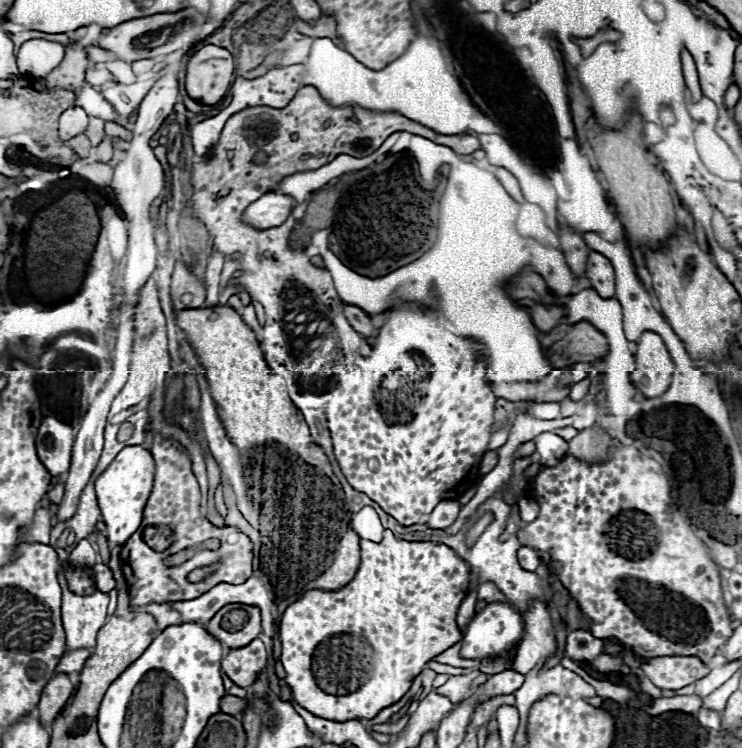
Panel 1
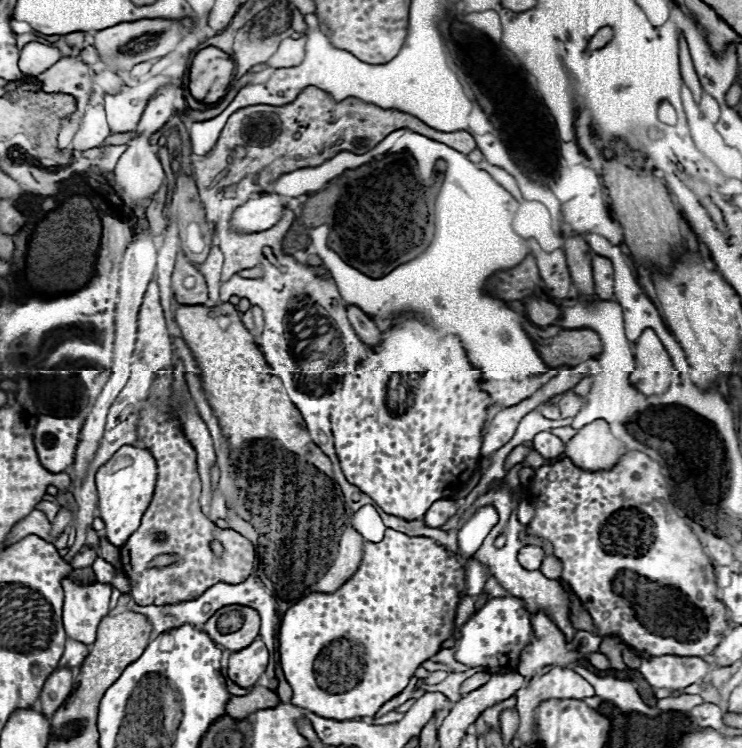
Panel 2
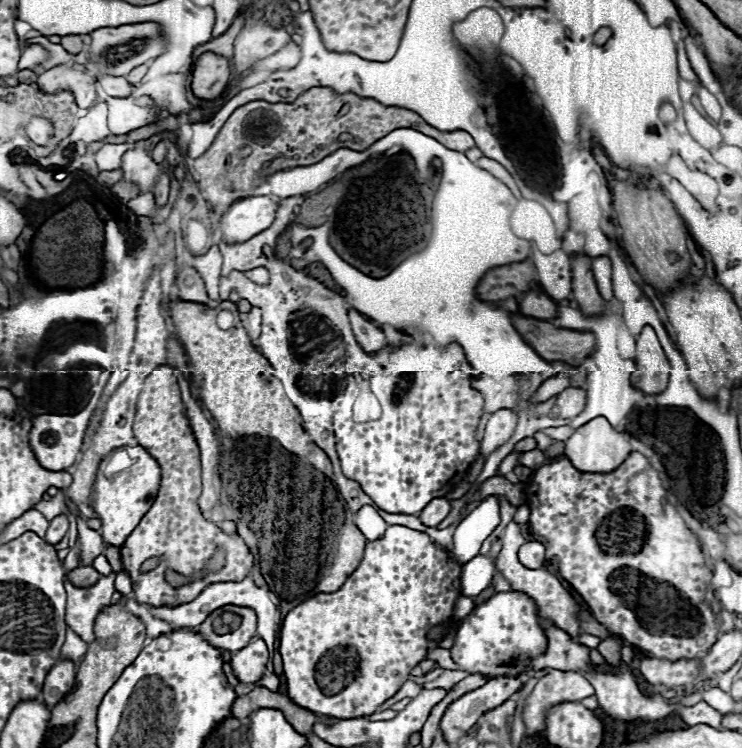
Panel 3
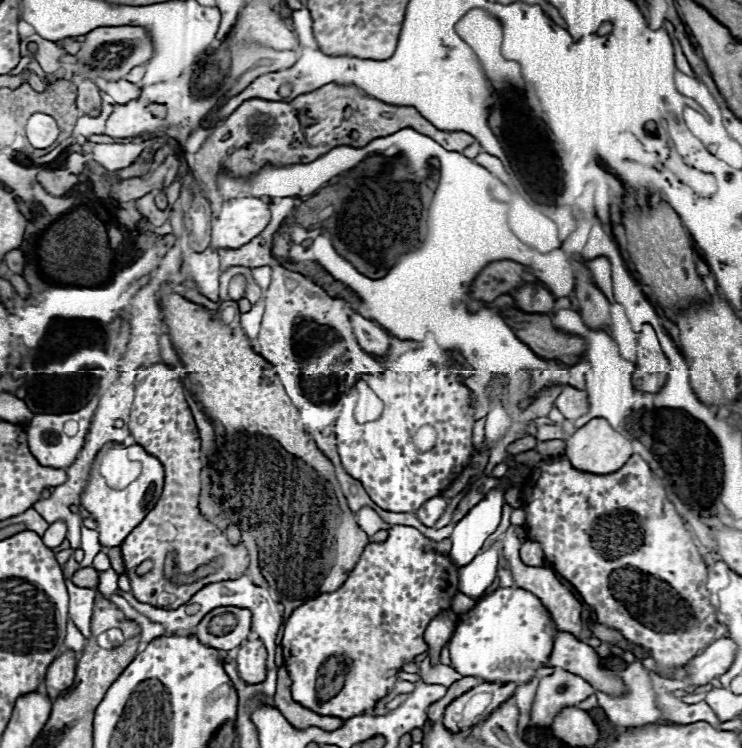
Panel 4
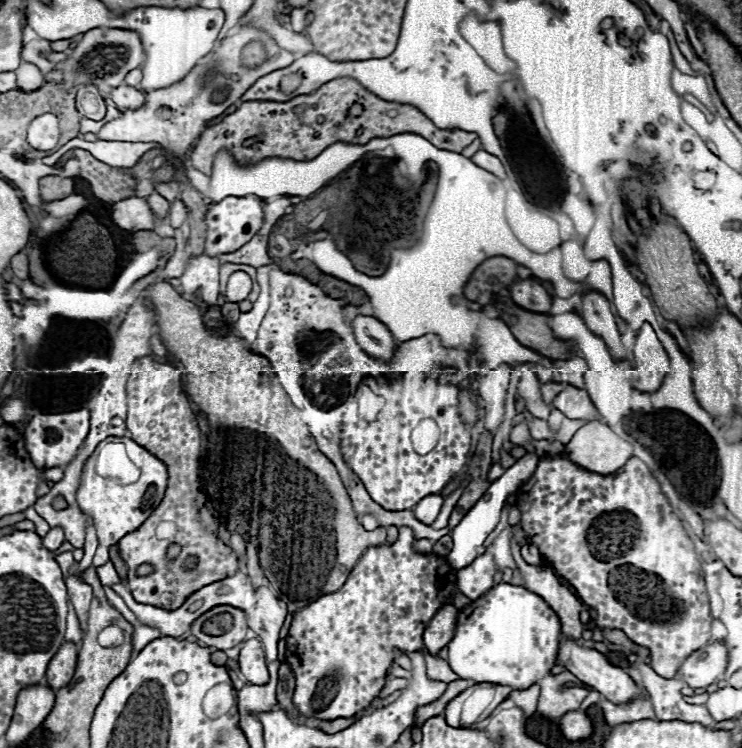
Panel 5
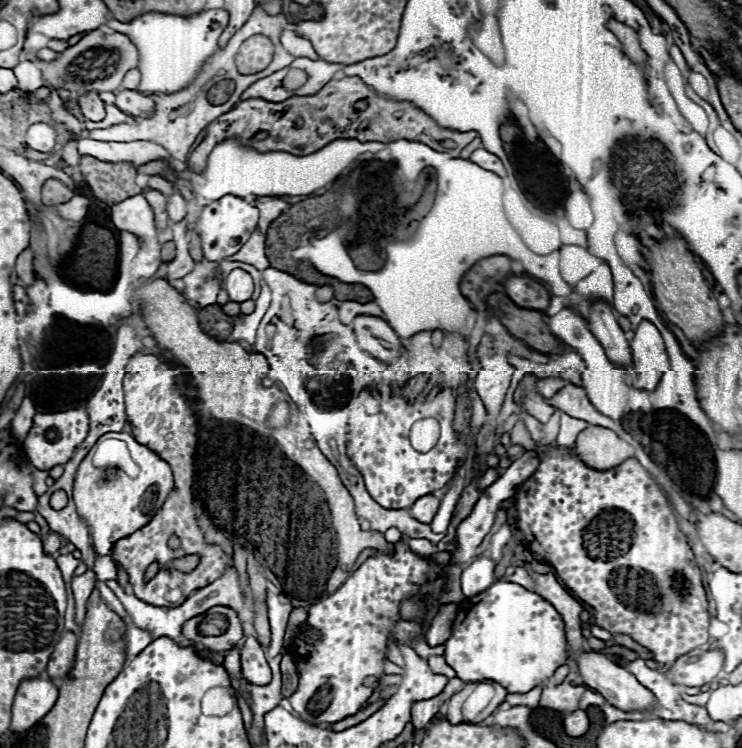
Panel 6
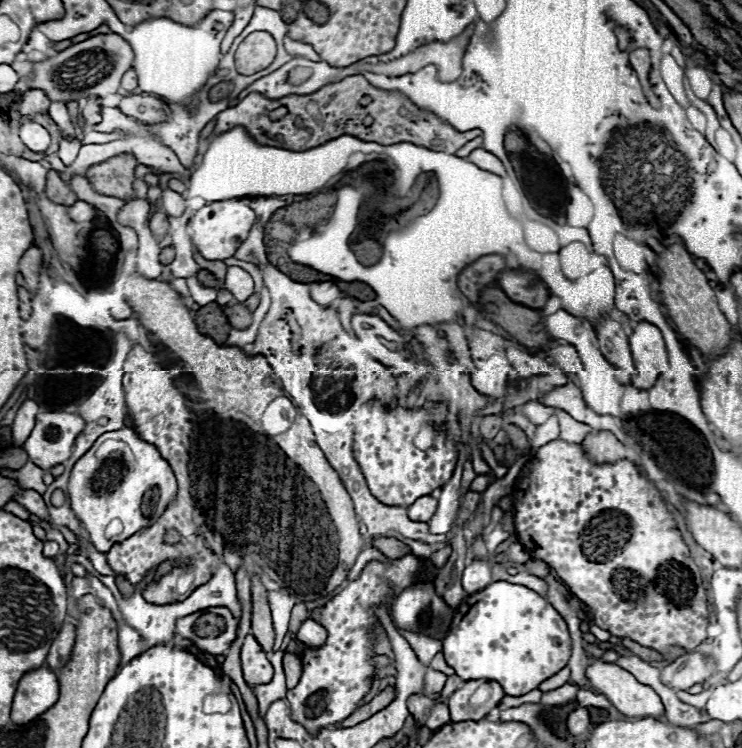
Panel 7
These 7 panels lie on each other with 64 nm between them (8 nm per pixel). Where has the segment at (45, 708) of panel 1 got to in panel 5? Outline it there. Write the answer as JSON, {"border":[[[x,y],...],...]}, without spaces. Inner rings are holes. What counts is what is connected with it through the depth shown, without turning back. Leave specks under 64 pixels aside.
{"border":[[[64,642],[58,654],[50,660],[46,670],[46,680],[54,692],[64,688],[72,680],[76,670],[76,658],[78,658],[78,646],[74,646],[72,642]]]}

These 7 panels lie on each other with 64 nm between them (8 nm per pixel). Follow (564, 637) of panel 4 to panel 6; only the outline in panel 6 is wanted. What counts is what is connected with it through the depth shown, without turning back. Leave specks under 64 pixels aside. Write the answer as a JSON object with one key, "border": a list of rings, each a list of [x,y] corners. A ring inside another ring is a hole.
{"border":[[[580,652],[580,654],[570,654],[568,656],[568,662],[574,670],[578,670],[580,678],[584,680],[586,686],[594,688],[596,692],[600,692],[612,706],[620,708],[620,710],[648,710],[654,706],[654,696],[652,692],[642,686],[634,674],[630,674],[628,670],[624,670],[622,666],[610,662],[604,654],[600,652]]]}

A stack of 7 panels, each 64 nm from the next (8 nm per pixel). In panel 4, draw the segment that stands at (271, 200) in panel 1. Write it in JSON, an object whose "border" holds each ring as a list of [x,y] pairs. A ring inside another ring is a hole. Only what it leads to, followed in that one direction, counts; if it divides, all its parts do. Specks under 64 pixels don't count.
{"border":[[[266,198],[230,200],[212,218],[214,248],[238,248],[258,236],[270,222],[270,202]]]}

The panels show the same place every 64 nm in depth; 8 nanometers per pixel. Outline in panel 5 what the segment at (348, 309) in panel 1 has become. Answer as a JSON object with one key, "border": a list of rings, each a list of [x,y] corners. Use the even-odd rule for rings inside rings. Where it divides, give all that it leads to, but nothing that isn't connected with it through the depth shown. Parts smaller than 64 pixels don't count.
{"border":[[[356,316],[352,320],[352,328],[354,328],[356,342],[360,344],[360,348],[364,352],[368,352],[370,356],[374,356],[378,360],[392,358],[396,342],[394,342],[390,330],[386,330],[386,326],[382,326],[382,322],[378,322],[376,318],[370,318],[370,316]]]}

